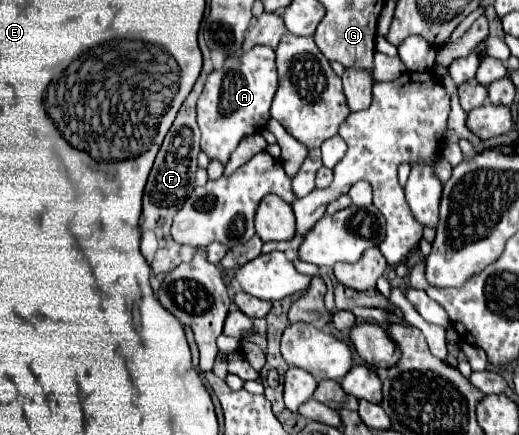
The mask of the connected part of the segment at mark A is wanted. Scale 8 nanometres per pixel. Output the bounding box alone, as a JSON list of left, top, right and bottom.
[197,46,277,164]

